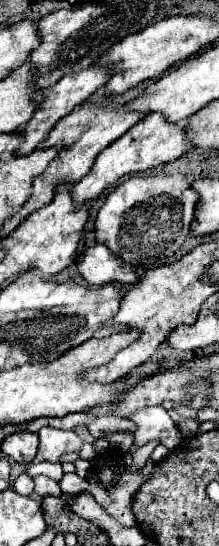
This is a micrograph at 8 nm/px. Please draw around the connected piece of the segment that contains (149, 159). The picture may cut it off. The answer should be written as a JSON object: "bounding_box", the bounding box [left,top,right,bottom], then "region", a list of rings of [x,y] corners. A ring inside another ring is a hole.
{"bounding_box":[71,112,193,204],"region":[[[151,112],[141,122],[137,122],[131,130],[127,130],[121,138],[117,138],[117,142],[107,146],[107,150],[103,150],[97,156],[93,170],[89,170],[89,174],[83,176],[71,188],[71,196],[77,204],[83,204],[85,200],[95,200],[107,186],[113,186],[117,180],[121,180],[121,176],[133,174],[133,172],[143,172],[143,170],[161,166],[165,162],[177,160],[189,150],[193,150],[193,144],[187,138],[185,126],[167,122],[159,112]]]}

